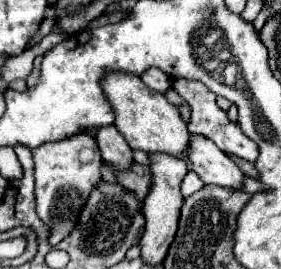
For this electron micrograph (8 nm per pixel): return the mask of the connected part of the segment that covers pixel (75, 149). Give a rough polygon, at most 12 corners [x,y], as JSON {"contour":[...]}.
{"contour":[[89,134],[33,150],[49,246],[71,236],[101,178]]}

